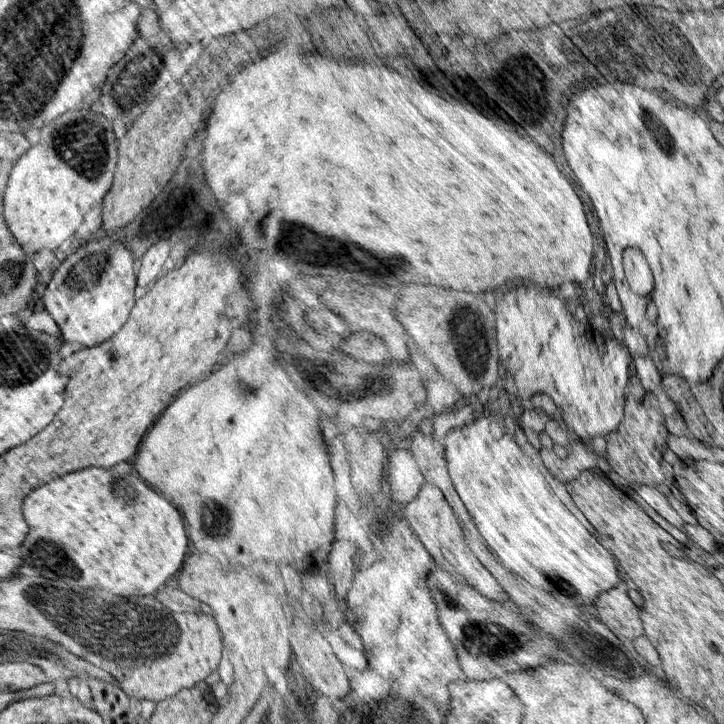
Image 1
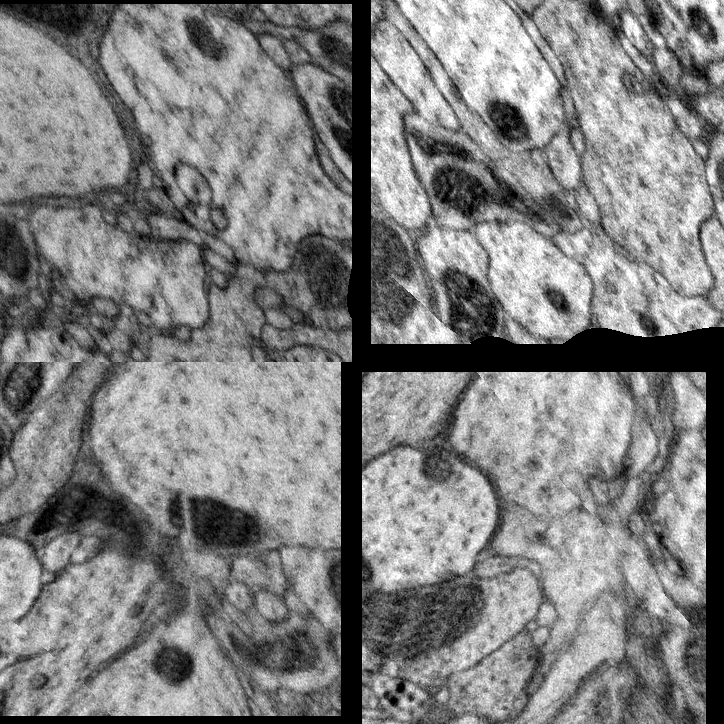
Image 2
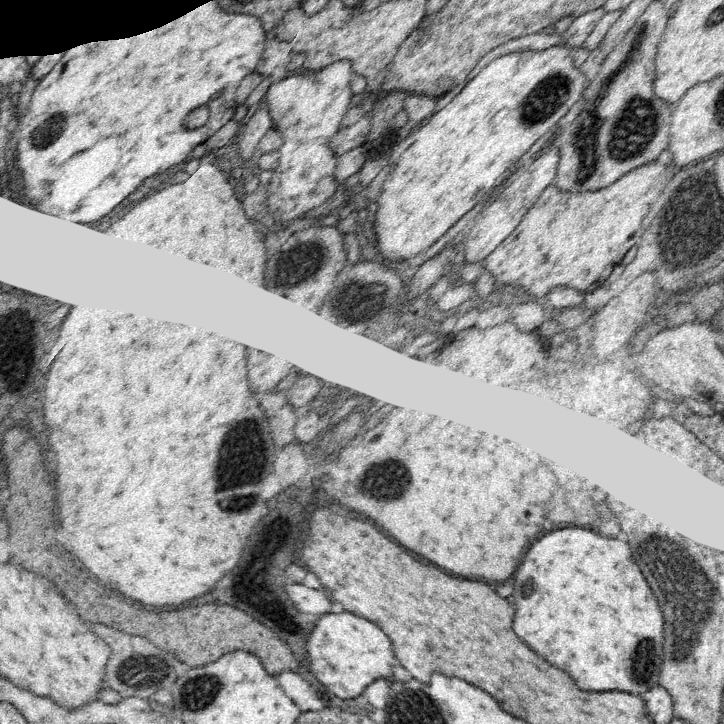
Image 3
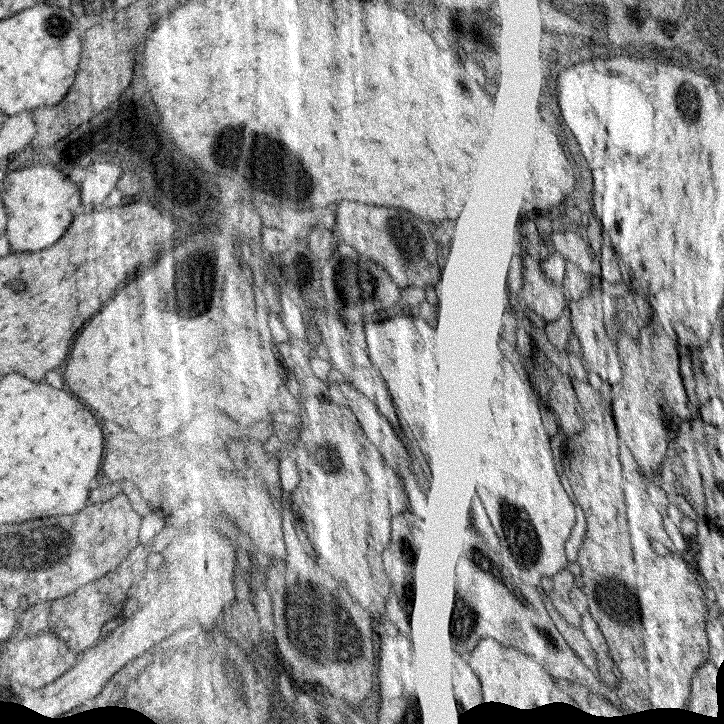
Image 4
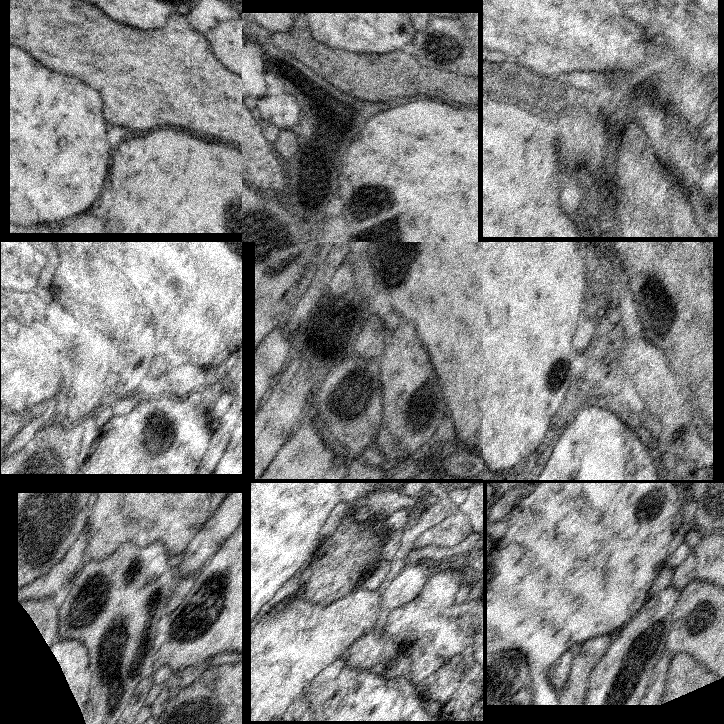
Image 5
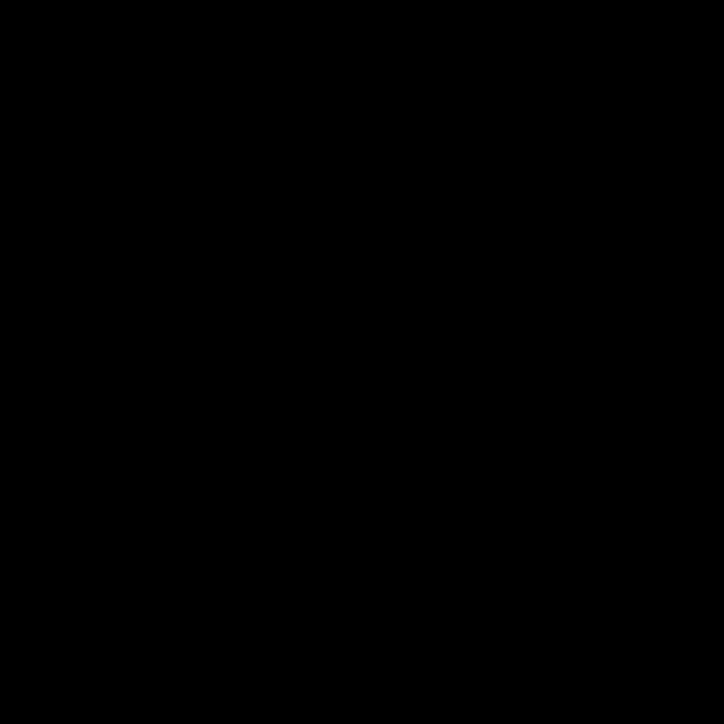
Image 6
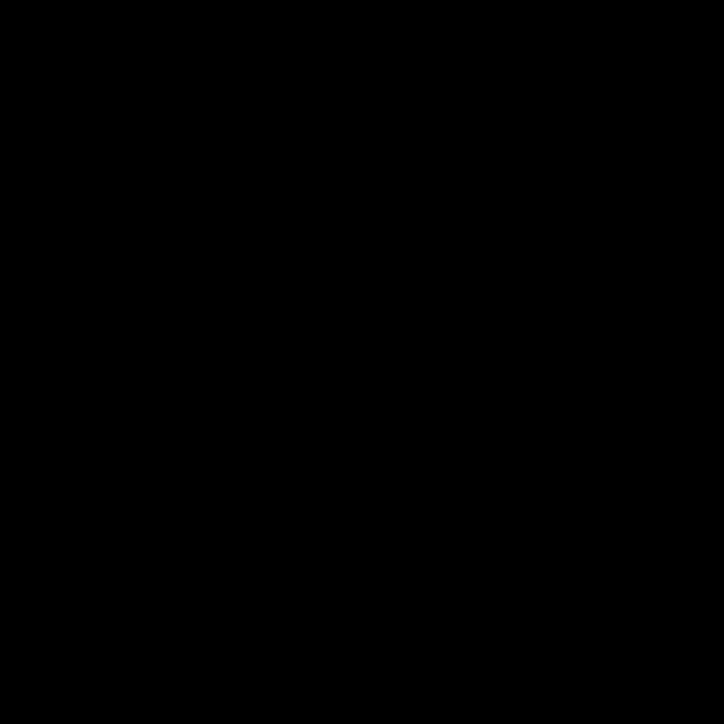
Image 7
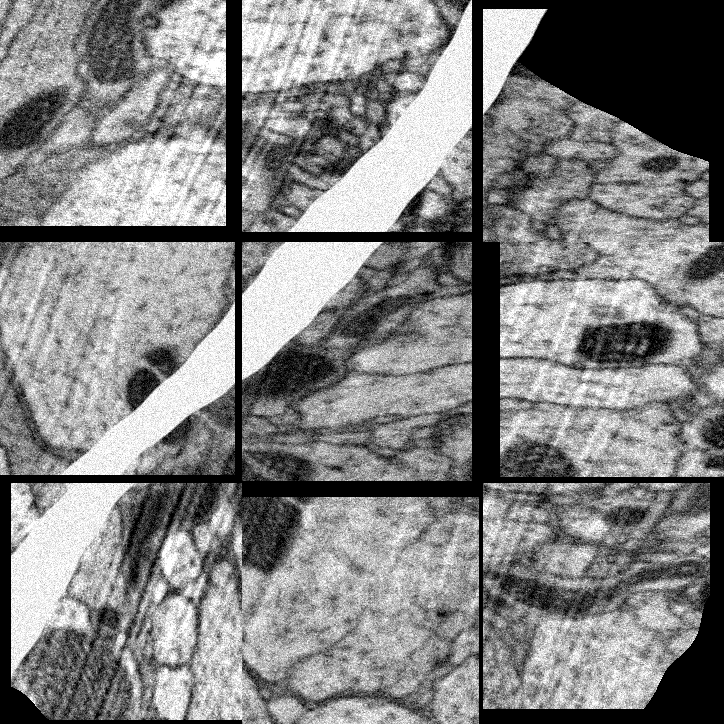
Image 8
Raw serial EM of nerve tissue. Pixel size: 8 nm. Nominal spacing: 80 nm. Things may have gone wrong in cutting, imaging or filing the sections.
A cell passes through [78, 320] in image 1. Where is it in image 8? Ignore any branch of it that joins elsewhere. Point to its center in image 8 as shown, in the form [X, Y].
[174, 625]

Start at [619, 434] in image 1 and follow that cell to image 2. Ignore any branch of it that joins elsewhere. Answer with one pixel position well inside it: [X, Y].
[224, 349]

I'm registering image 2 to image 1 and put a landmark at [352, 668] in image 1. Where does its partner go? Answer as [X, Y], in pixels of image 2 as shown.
[664, 574]

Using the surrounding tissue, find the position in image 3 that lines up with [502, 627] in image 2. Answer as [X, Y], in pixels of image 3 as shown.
[690, 450]

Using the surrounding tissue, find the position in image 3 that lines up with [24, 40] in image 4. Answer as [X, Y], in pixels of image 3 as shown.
[223, 715]

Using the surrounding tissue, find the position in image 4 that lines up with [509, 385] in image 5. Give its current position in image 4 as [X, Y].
[451, 135]

